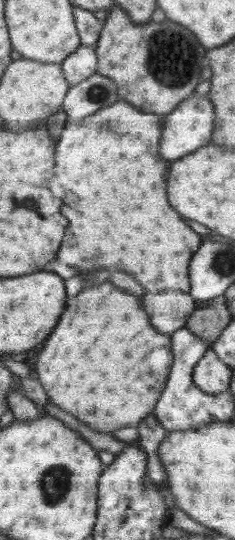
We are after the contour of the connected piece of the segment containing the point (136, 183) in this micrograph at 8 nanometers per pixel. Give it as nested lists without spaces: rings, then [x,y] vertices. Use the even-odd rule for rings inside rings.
[[[120,102],[102,107],[90,118],[80,120],[68,119],[66,128],[62,130],[56,144],[56,168],[54,178],[50,180],[50,190],[64,200],[62,214],[70,220],[66,228],[66,236],[62,240],[58,260],[64,260],[70,266],[78,266],[80,270],[90,268],[114,268],[126,270],[140,278],[140,284],[146,292],[164,292],[178,290],[189,293],[190,281],[188,266],[192,254],[202,244],[202,236],[196,234],[180,214],[168,204],[166,196],[166,174],[170,170],[168,160],[158,156],[158,144],[163,127],[160,126],[162,115],[136,110],[128,102]],[[152,168],[160,170],[152,174]]]

